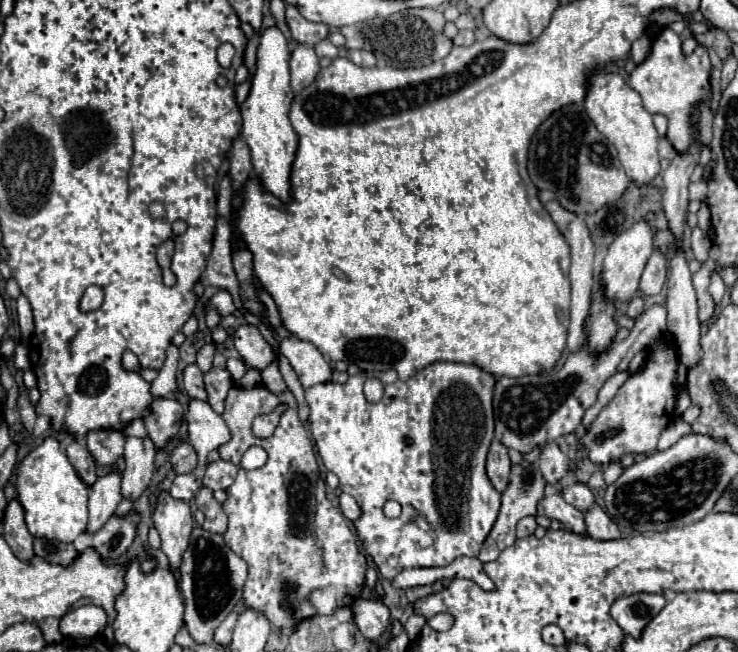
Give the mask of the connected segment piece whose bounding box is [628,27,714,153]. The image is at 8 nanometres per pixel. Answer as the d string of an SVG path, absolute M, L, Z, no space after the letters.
M664 27L654 39L652 39L652 49L648 53L648 57L636 65L636 69L630 73L628 85L640 93L644 107L648 113L662 113L668 117L668 139L672 143L672 147L682 153L688 149L690 139L692 139L692 127L688 123L690 111L694 107L694 103L707 101L707 106L697 107L701 114L700 125L698 125L697 134L702 144L707 146L712 140L712 122L714 115L711 111L712 88L710 85L710 57L708 57L708 49L704 45L698 45L694 53L684 55L682 53L682 45L680 45L680 37L670 29Z

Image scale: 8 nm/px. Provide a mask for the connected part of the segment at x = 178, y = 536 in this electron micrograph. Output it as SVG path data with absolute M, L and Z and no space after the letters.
M160 491L152 521L160 533L162 551L168 555L170 567L180 567L182 551L188 547L190 531L194 527L194 515L188 501L174 499L170 491Z

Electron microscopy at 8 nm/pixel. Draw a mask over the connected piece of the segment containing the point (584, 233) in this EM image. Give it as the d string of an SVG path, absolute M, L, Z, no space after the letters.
M548 201L546 209L550 211L554 223L558 225L560 233L566 237L570 249L572 249L572 267L570 267L570 281L572 281L572 305L570 305L570 329L568 329L568 347L572 353L580 351L586 343L586 335L584 335L584 321L588 317L588 309L590 309L590 297L594 291L594 243L590 237L590 229L586 227L584 219L572 211L566 211L558 201Z

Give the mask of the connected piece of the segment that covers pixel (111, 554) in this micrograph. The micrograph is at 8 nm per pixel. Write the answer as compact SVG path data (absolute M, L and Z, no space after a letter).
M130 511L124 517L112 515L100 531L94 533L94 549L106 561L118 561L136 537L136 527L142 515L138 511Z

